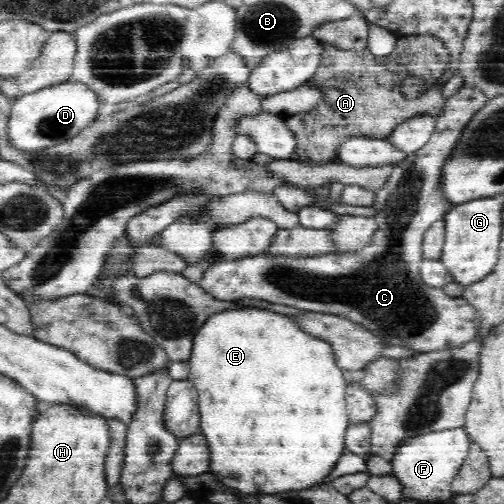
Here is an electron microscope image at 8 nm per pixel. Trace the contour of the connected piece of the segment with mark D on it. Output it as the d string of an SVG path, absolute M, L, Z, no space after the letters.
M70 79L24 95L12 103L8 117L9 143L24 152L50 148L74 138L99 117L101 105L98 94L90 86L83 82L71 82Z

